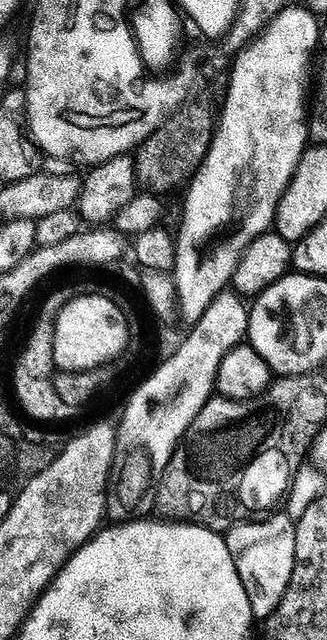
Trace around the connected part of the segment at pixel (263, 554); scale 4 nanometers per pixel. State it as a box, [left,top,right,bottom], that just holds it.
[226,515,296,622]

